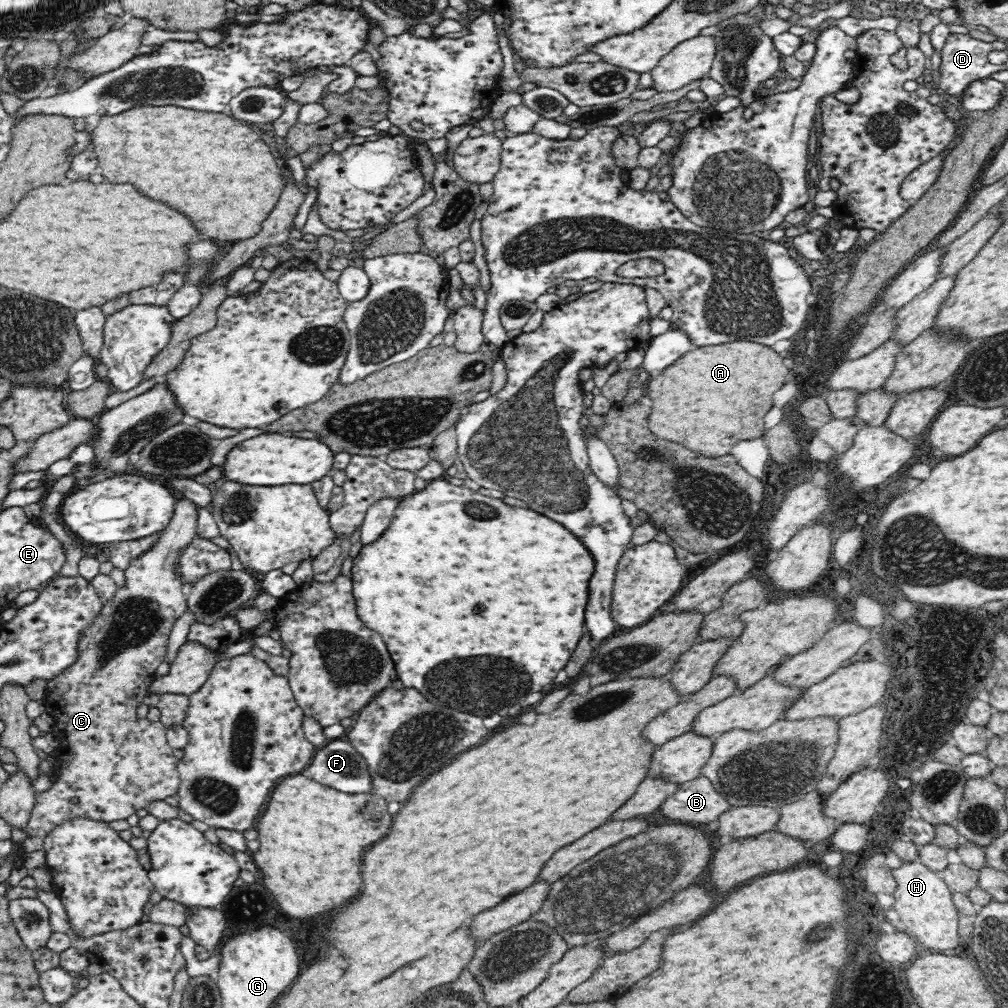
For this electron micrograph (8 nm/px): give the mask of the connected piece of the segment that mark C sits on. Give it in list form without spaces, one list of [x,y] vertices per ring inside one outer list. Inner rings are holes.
[[[183,498],[174,506],[168,526],[150,550],[132,558],[124,570],[124,584],[117,586],[116,594],[102,601],[100,615],[80,634],[78,656],[70,667],[46,680],[44,708],[54,718],[52,734],[60,745],[51,756],[52,786],[35,793],[35,804],[28,825],[29,837],[46,837],[58,824],[77,817],[104,821],[127,820],[150,803],[176,797],[180,781],[177,764],[179,758],[167,743],[166,728],[161,721],[140,719],[136,713],[148,696],[151,682],[157,678],[156,668],[164,662],[170,629],[187,612],[186,586],[179,574],[179,556],[197,536],[197,509],[192,501]]]

